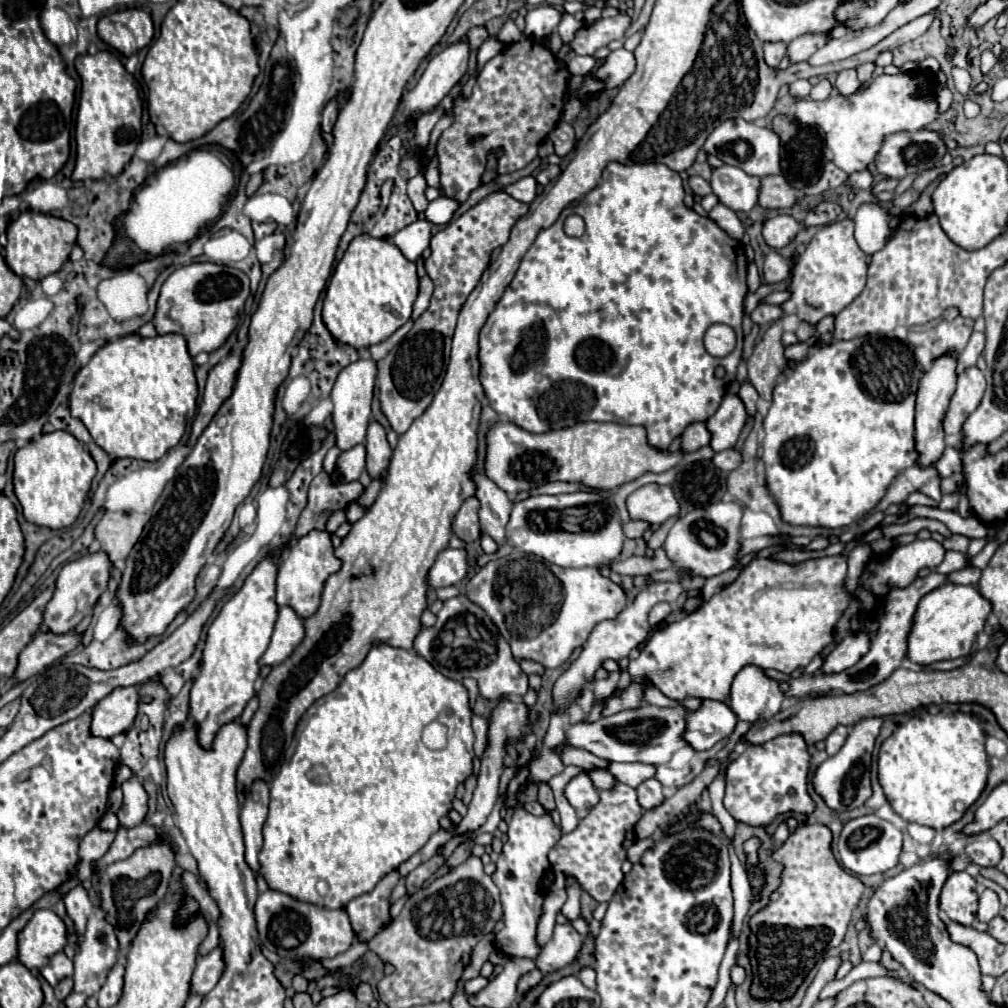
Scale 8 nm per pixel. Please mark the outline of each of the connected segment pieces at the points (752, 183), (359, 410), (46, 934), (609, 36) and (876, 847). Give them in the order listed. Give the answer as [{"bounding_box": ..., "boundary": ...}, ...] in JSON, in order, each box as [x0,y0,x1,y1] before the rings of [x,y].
[{"bounding_box":[711,166,759,212],"boundary":[[[719,166],[713,170],[711,188],[727,208],[735,212],[749,212],[757,204],[759,178],[745,174],[735,166]]]},{"bounding_box":[331,360,377,450],"boundary":[[[357,360],[341,370],[341,374],[335,380],[331,400],[335,404],[333,408],[333,434],[335,434],[335,446],[341,450],[353,448],[355,444],[365,442],[365,432],[367,424],[371,418],[371,398],[373,398],[373,386],[375,386],[375,376],[377,376],[377,366],[371,364],[369,360]]]},{"bounding_box":[17,910,67,970],"boundary":[[[37,910],[17,934],[17,962],[29,970],[41,970],[65,946],[67,930],[63,920],[53,910]]]},{"bounding_box":[571,14,631,56],"boundary":[[[627,14],[601,18],[581,28],[571,43],[571,48],[579,55],[591,56],[597,48],[607,46],[611,40],[621,40],[629,24],[631,24],[631,18]]]},{"bounding_box":[837,814,903,876],"boundary":[[[869,814],[869,816],[853,818],[843,826],[839,842],[837,842],[837,856],[843,868],[857,876],[883,874],[899,864],[901,844],[903,844],[903,834],[891,822],[881,820],[875,814]]]}]

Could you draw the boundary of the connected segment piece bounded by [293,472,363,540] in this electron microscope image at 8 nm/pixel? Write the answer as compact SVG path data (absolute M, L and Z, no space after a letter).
M321 472L315 476L309 484L309 494L307 494L307 506L301 512L293 538L301 538L311 530L325 530L325 524L329 516L337 510L345 510L351 502L355 502L363 492L363 486L335 486L327 480L327 472Z

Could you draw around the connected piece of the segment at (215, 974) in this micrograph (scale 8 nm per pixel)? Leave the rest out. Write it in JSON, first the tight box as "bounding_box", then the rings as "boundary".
{"bounding_box":[189,948,223,996],"boundary":[[[219,948],[211,950],[205,956],[199,956],[197,964],[195,964],[195,970],[193,970],[189,994],[205,996],[217,984],[221,972],[223,972],[223,956],[221,956]]]}

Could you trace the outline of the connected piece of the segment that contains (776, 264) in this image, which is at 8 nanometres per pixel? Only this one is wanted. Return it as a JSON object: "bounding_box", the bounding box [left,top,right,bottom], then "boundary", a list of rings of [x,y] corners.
{"bounding_box":[763,250,789,282],"boundary":[[[771,250],[765,256],[763,264],[763,278],[767,282],[783,282],[789,276],[789,260],[783,258],[777,250]]]}

